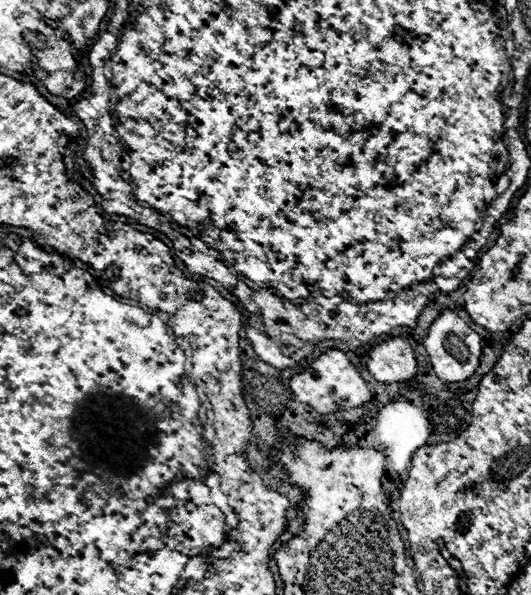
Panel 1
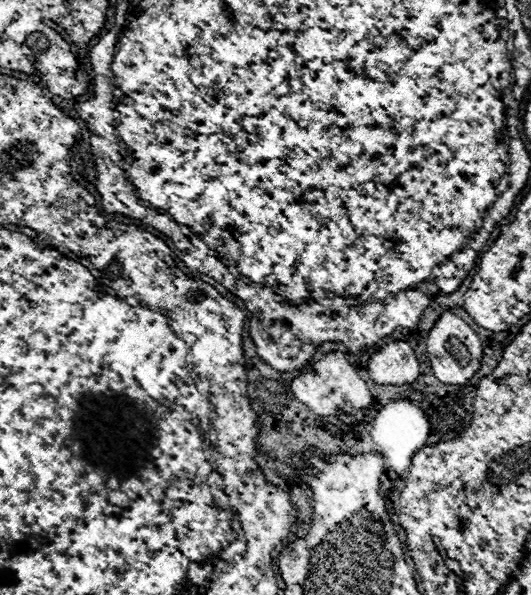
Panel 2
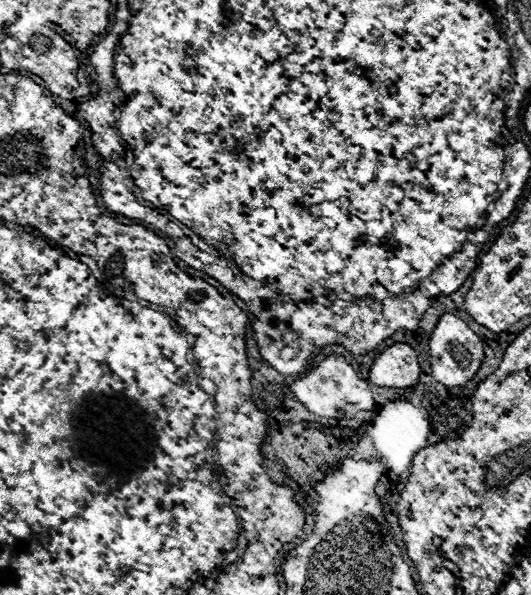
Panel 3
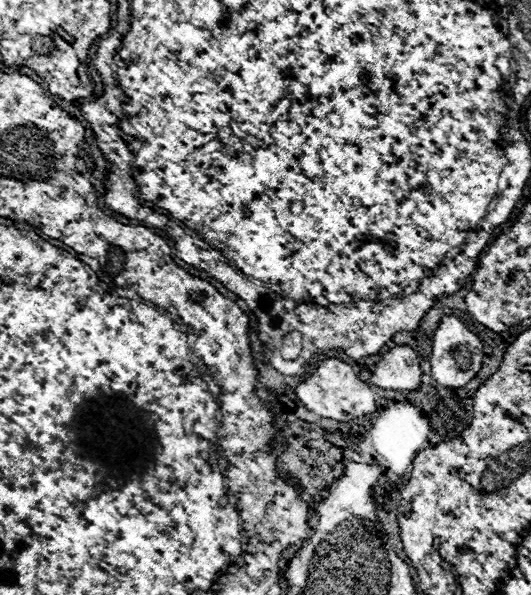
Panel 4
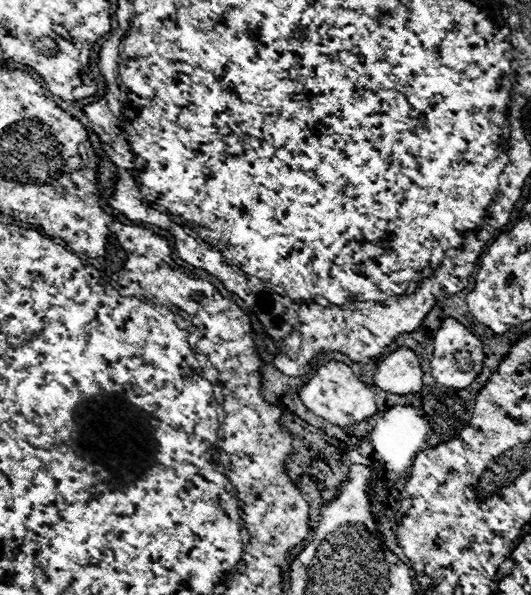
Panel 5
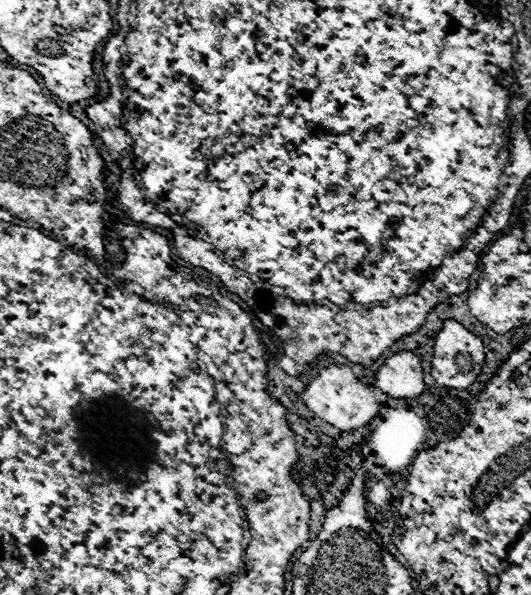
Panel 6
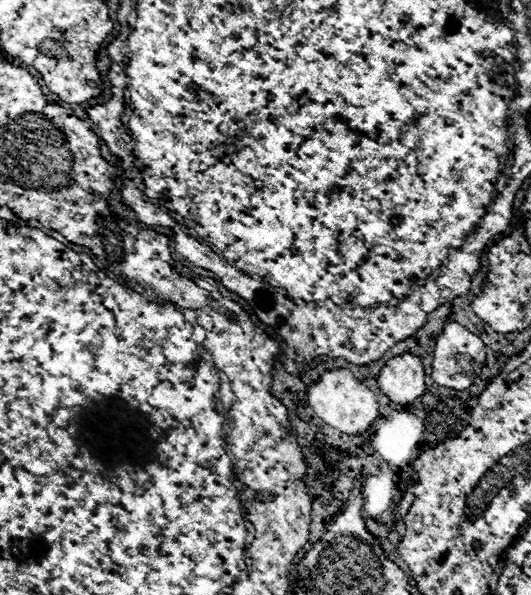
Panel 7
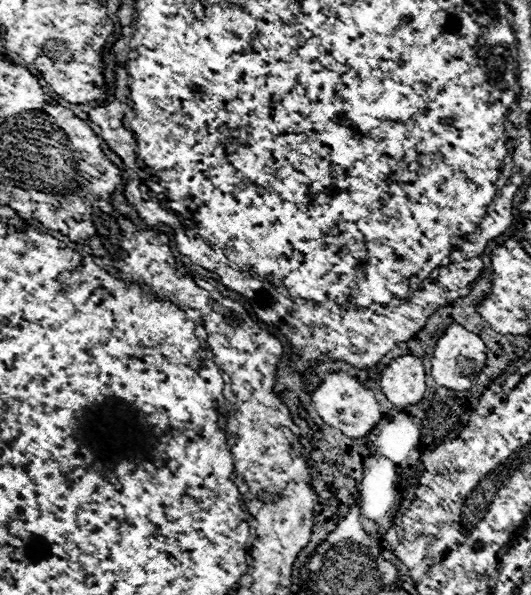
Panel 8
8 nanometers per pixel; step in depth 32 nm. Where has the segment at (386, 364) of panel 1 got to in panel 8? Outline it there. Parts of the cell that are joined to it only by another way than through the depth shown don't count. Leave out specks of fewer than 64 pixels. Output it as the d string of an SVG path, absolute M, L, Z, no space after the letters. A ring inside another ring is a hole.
M410 354L394 358L380 374L378 384L382 394L396 406L406 408L422 400L426 392L426 372L422 360Z

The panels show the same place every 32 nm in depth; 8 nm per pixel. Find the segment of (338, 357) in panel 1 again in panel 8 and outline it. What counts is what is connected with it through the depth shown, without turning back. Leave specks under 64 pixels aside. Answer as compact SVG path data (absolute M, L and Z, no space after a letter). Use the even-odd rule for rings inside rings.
M332 372L328 374L318 388L312 392L312 406L316 408L318 416L330 424L332 428L338 428L350 438L362 438L366 432L374 428L374 424L380 420L380 406L374 398L374 392L368 390L364 384L360 384L354 376L348 372Z

